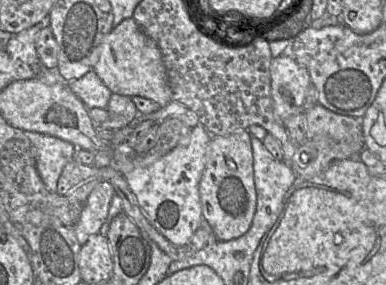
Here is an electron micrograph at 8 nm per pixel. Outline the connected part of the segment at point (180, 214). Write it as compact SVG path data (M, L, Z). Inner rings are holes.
M200 123L199 125L191 128L190 134L181 140L179 145L148 167L134 166L131 161L132 155L143 153L133 152L133 150L128 148L126 142L118 146L113 146L113 159L110 166L114 167L117 171L124 175L130 189L138 201L139 206L154 228L172 244L177 246L184 245L190 240L203 218L199 194L199 183L205 167L206 152L211 138L212 135Z

